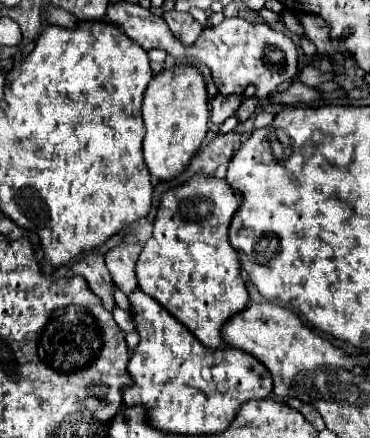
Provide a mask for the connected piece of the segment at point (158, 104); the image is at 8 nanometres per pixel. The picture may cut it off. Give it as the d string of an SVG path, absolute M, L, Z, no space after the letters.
M173 65L153 75L145 89L143 119L145 119L143 153L145 163L153 175L153 181L177 177L187 167L189 159L197 153L207 133L209 97L203 75L191 65Z

